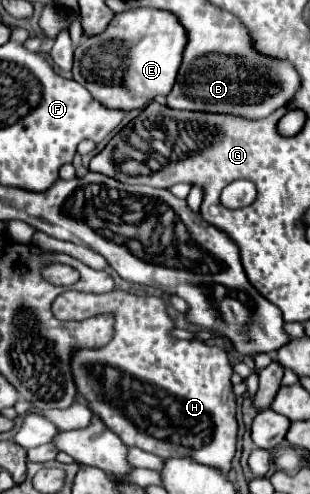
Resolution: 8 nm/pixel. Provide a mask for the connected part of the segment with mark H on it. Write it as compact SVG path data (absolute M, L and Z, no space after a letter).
M120 289L110 293L78 293L64 291L52 303L54 315L60 321L82 321L94 315L114 315L114 337L100 349L74 351L70 369L76 391L88 401L98 419L110 431L114 431L128 447L154 453L158 457L192 457L198 463L218 467L224 473L230 471L230 461L236 453L238 421L236 421L236 397L232 393L232 365L228 353L220 347L210 347L202 341L182 341L172 335L174 319L166 311L166 303L152 295L132 295Z

